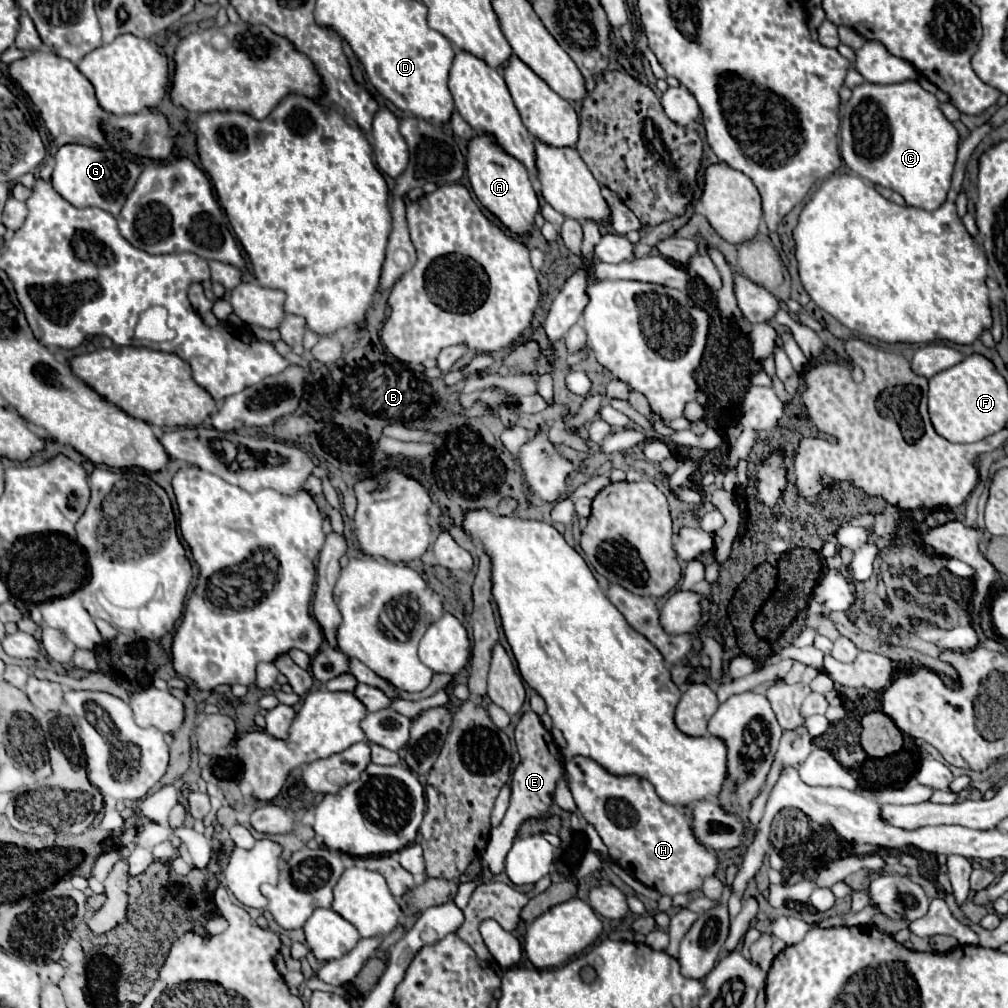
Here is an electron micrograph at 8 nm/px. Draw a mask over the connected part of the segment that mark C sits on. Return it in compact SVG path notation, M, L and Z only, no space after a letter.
M865 82L853 88L853 96L845 104L839 148L847 168L859 174L861 178L867 178L871 184L879 184L899 192L909 206L937 210L947 200L947 192L951 188L951 176L959 148L959 134L955 126L937 108L937 98L925 92L917 82L887 86Z

